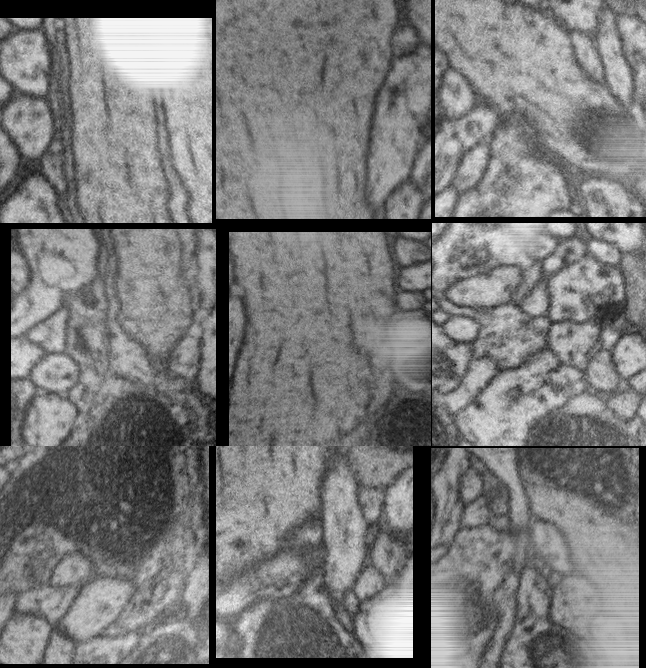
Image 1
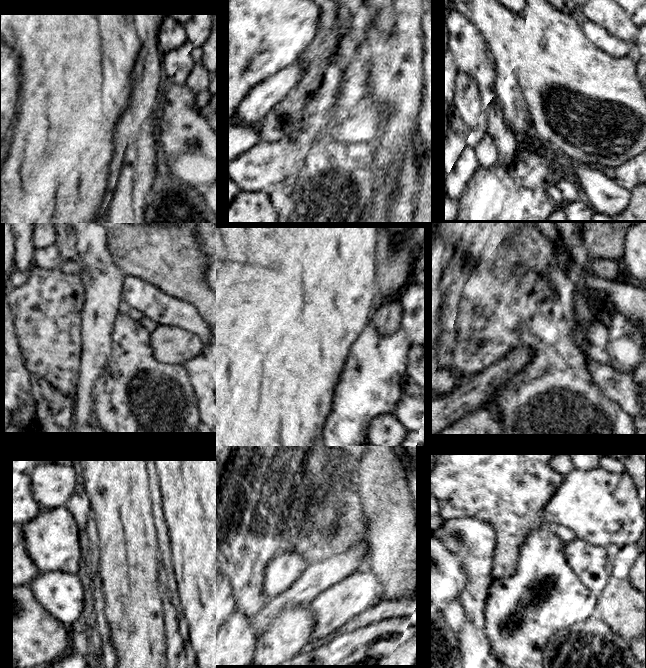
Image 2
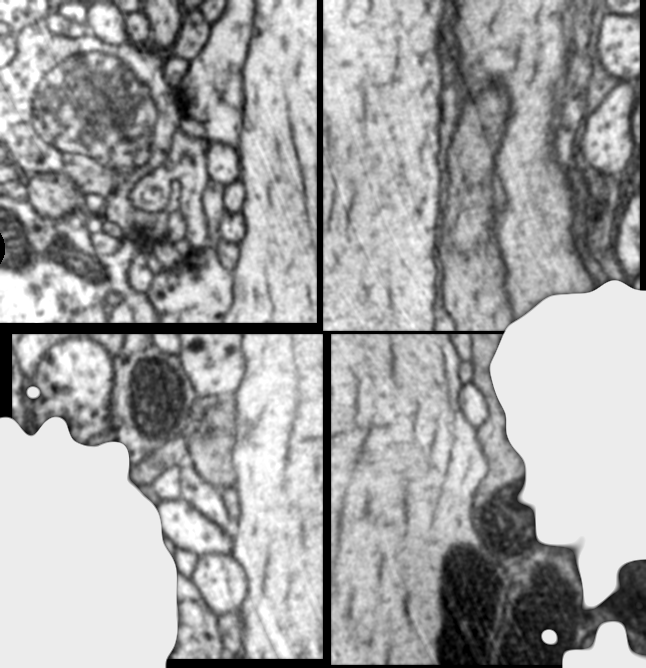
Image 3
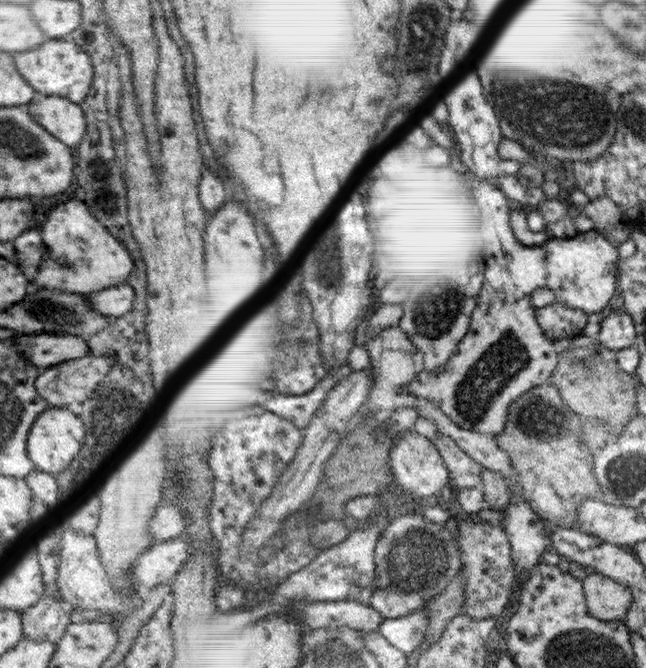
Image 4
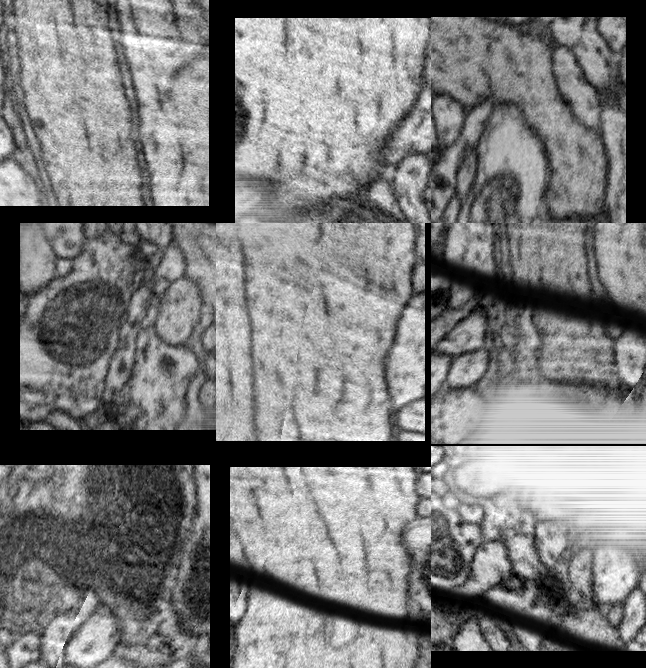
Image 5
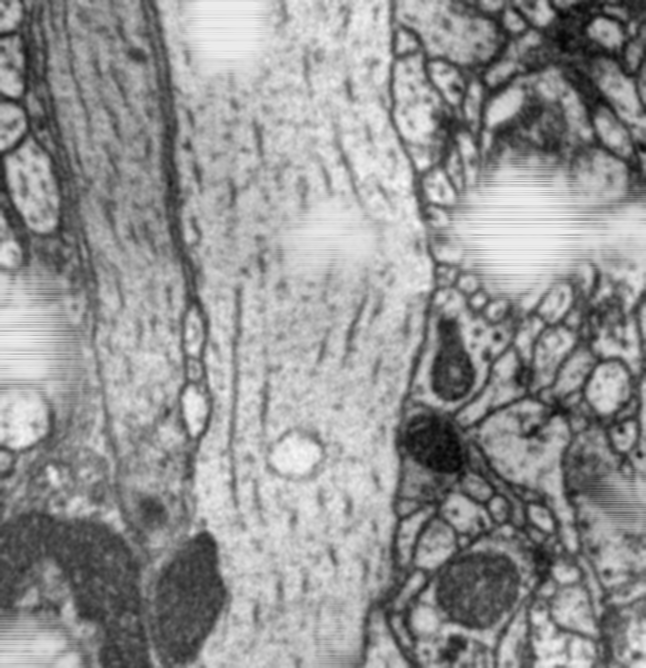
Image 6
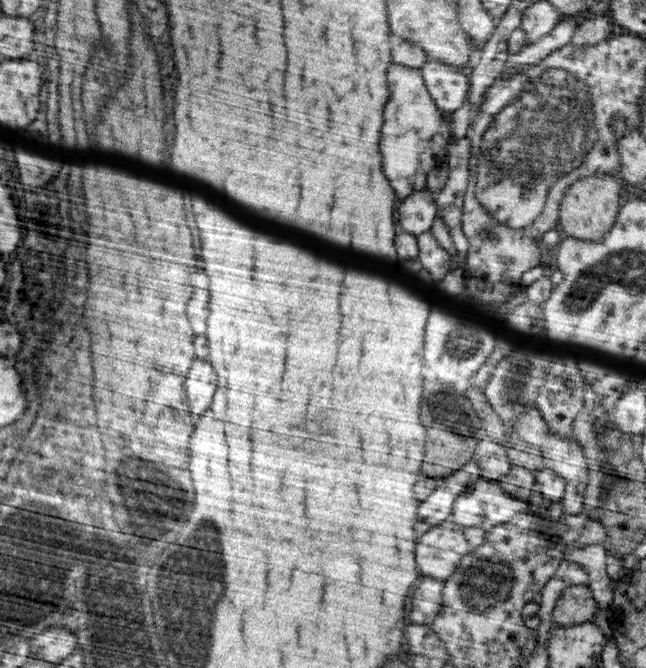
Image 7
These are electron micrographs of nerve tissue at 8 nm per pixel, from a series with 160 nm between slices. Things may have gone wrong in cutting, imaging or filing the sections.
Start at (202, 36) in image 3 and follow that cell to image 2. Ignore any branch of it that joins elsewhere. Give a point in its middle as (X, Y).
(468, 100)

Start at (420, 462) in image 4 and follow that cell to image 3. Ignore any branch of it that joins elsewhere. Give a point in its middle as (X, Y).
(219, 582)

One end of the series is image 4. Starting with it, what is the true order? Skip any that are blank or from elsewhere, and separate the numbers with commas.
4, 2, 1, 5, 6, 7, 3

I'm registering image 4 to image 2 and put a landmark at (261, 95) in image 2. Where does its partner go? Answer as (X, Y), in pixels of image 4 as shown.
(70, 313)

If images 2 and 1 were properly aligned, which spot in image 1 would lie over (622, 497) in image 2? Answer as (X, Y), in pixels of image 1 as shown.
(617, 273)

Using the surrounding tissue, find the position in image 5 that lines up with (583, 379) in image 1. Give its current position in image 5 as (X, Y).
(572, 591)

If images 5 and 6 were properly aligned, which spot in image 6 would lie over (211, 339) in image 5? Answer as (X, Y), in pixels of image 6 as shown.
(613, 626)

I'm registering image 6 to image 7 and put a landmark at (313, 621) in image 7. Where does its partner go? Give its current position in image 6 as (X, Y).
(312, 627)

